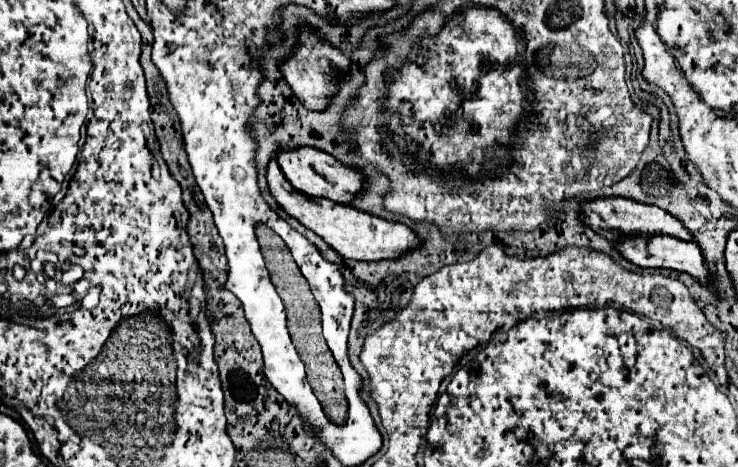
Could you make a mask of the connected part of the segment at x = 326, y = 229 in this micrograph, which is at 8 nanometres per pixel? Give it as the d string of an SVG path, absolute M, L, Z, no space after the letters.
M275 160L269 162L267 168L267 182L275 196L275 200L285 208L285 212L293 218L297 218L303 226L311 228L315 234L319 234L333 250L337 250L343 258L353 260L389 260L389 258L401 258L409 250L417 250L421 246L421 238L399 222L389 222L379 216L367 214L363 210L357 210L353 206L329 202L325 198L309 198L303 192L295 190L289 180L283 176L279 164Z

